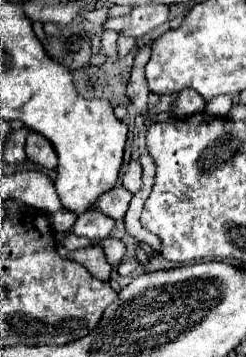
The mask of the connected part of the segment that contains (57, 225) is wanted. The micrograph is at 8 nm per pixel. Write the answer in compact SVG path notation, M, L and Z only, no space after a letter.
M60 209L56 213L50 213L48 219L50 219L50 225L52 225L54 231L68 231L68 227L72 227L72 223L76 221L76 215Z

